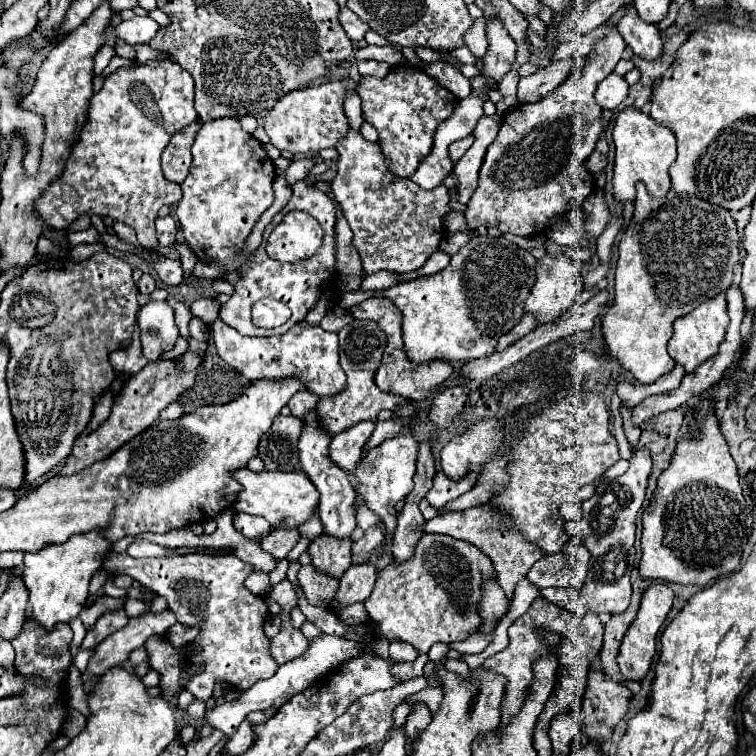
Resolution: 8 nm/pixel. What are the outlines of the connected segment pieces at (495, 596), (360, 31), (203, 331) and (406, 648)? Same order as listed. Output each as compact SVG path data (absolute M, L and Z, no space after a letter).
M486 581L486 585L484 585L484 603L480 603L480 615L484 617L484 623L480 625L480 629L482 627L488 629L490 625L494 625L498 621L498 617L508 611L506 603L508 603L508 599L502 593L498 581Z
M348 7L340 9L340 17L338 19L340 19L340 25L344 27L344 31L346 31L350 41L362 41L366 31L370 31L370 27L364 21L360 21L358 15L354 15Z
M193 317L189 323L190 336L199 340L208 342L209 340L209 328L202 320L197 317Z
M392 641L390 643L390 657L394 661L414 661L418 657L416 649L412 649L412 645L404 643L404 641Z

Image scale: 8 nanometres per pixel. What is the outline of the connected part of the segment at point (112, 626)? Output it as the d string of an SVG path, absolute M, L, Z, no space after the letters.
M118 609L118 611L110 611L110 613L104 613L104 615L96 621L94 629L90 629L90 631L86 633L86 637L84 637L82 645L80 645L80 649L82 649L82 651L94 649L94 647L100 645L110 633L122 629L126 623L128 623L128 615L126 615L122 609Z

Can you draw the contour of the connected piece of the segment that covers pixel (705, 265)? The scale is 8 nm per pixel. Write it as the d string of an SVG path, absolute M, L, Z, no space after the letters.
M644 183L636 185L636 209L630 225L626 227L618 243L618 265L616 265L616 287L614 303L608 307L602 319L604 341L610 357L626 367L636 381L654 383L660 375L672 371L676 363L666 351L666 343L674 335L672 323L696 309L700 303L726 293L734 279L734 267L740 261L740 233L730 211L712 205L694 195L682 195L670 189L664 197L648 195Z

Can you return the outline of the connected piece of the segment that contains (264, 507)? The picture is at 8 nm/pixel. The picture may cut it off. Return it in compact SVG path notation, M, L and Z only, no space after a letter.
M238 469L234 473L236 479L242 481L242 491L234 503L236 511L244 511L250 515L262 515L272 527L278 529L298 529L302 523L312 519L316 513L316 505L320 499L318 489L308 479L304 471L262 471L252 473L248 469Z

